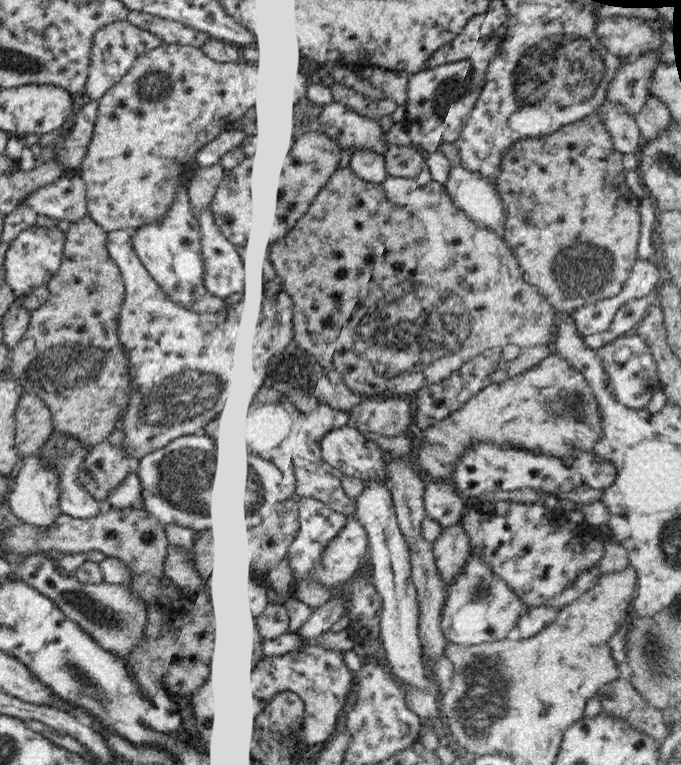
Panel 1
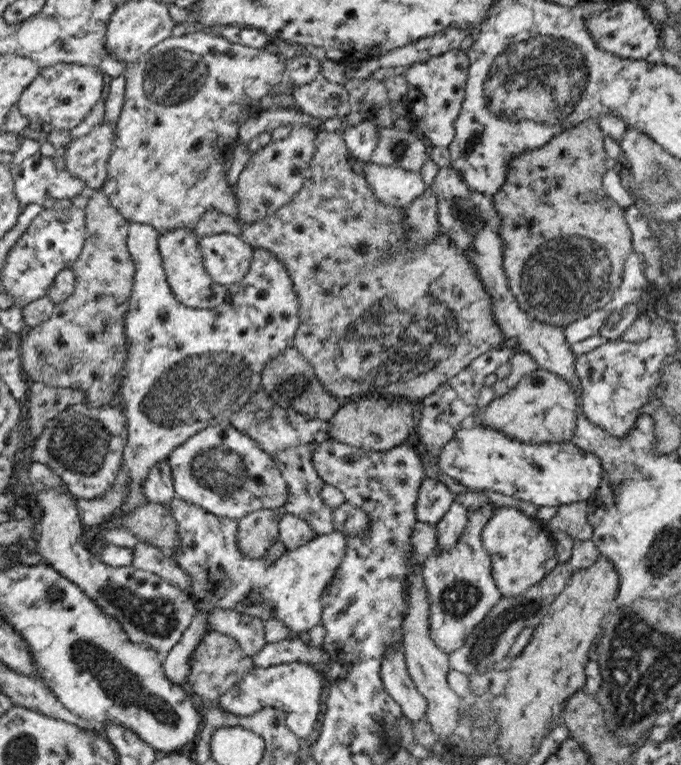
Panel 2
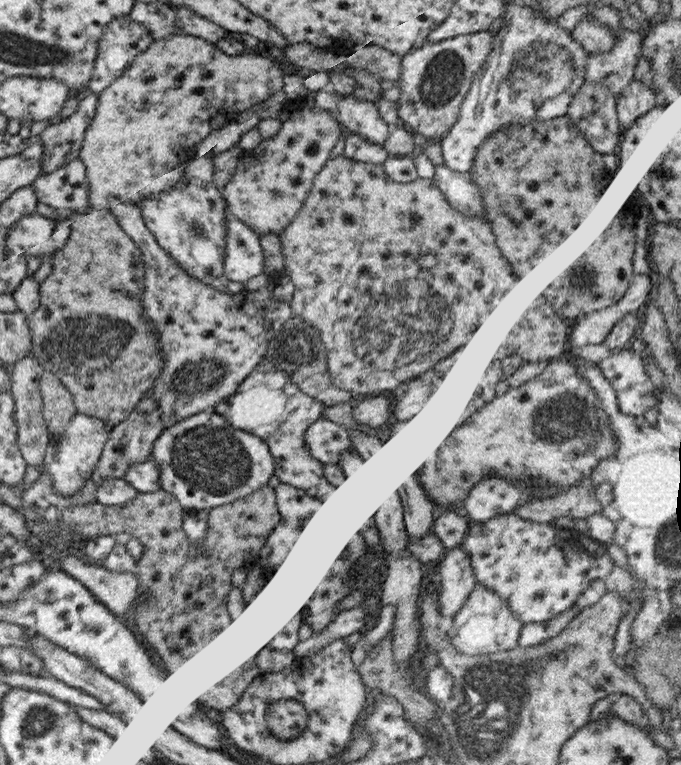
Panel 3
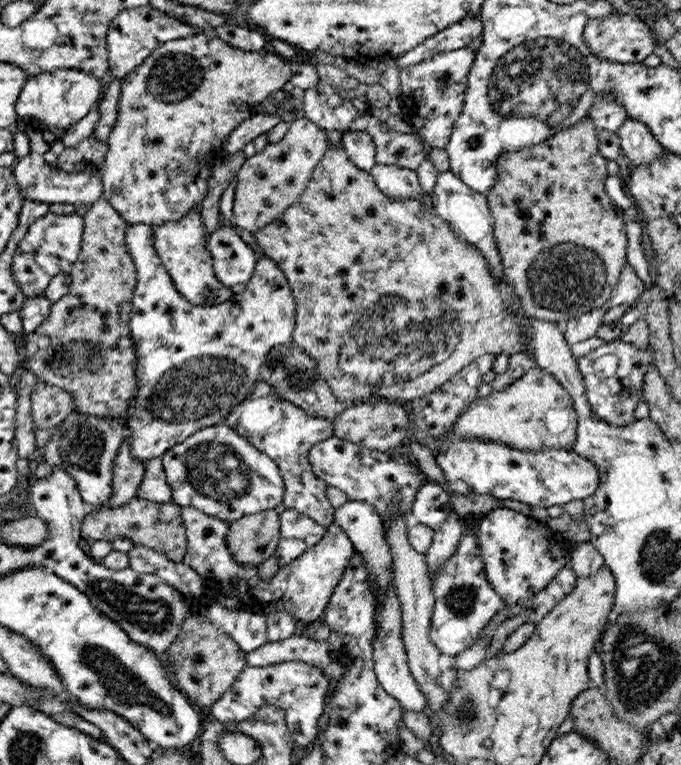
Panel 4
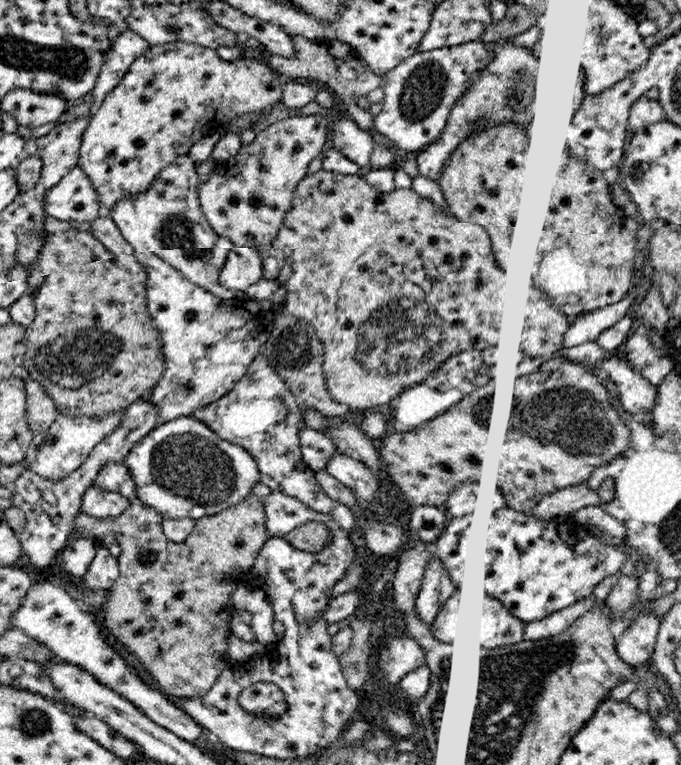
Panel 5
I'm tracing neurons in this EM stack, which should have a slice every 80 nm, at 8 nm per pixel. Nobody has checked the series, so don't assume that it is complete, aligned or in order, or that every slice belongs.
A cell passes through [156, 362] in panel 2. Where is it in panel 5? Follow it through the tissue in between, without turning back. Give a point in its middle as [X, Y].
[208, 341]

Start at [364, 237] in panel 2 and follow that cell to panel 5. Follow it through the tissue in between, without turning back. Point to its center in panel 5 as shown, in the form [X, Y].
[348, 255]

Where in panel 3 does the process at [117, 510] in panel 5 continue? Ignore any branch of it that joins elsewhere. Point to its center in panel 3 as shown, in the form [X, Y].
[114, 492]

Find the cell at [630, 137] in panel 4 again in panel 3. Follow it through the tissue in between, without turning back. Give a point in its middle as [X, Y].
[635, 99]

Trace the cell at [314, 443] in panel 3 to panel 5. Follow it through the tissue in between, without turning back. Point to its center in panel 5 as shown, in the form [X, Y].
[315, 446]

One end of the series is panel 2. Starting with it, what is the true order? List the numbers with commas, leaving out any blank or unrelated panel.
2, 4, 1, 3, 5

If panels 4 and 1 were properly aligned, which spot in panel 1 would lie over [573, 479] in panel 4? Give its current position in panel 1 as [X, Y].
[592, 470]

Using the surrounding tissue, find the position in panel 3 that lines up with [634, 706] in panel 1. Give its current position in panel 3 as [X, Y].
[633, 720]

